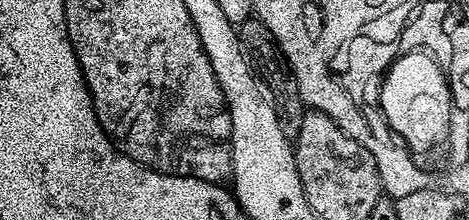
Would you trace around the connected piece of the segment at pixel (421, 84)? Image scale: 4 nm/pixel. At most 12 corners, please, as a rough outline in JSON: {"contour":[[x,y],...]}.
{"contour":[[404,53],[379,105],[414,155],[453,130],[450,84],[432,53]]}

